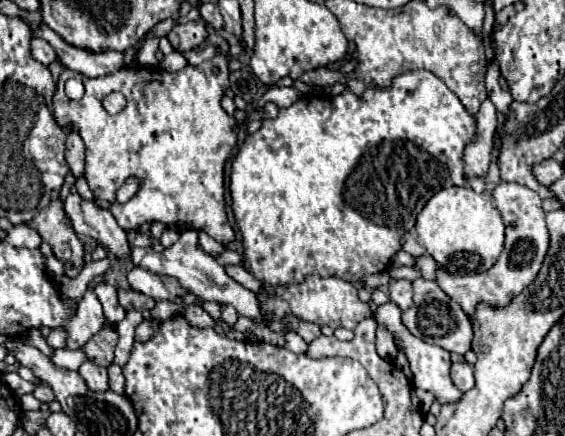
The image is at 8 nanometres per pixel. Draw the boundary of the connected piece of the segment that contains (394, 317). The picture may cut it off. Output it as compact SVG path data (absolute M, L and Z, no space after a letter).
M388 302L384 306L378 306L378 312L374 314L376 322L384 324L392 334L394 334L394 340L400 342L404 348L406 348L406 356L408 356L408 362L410 362L410 370L414 374L414 386L416 388L422 388L422 390L428 390L434 394L434 398L440 402L440 404L454 404L454 402L460 402L460 396L464 396L464 392L460 392L460 388L456 388L452 384L452 378L450 378L450 354L438 346L432 346L432 344L426 344L424 340L420 338L414 338L402 324L400 320L402 316L402 310Z

